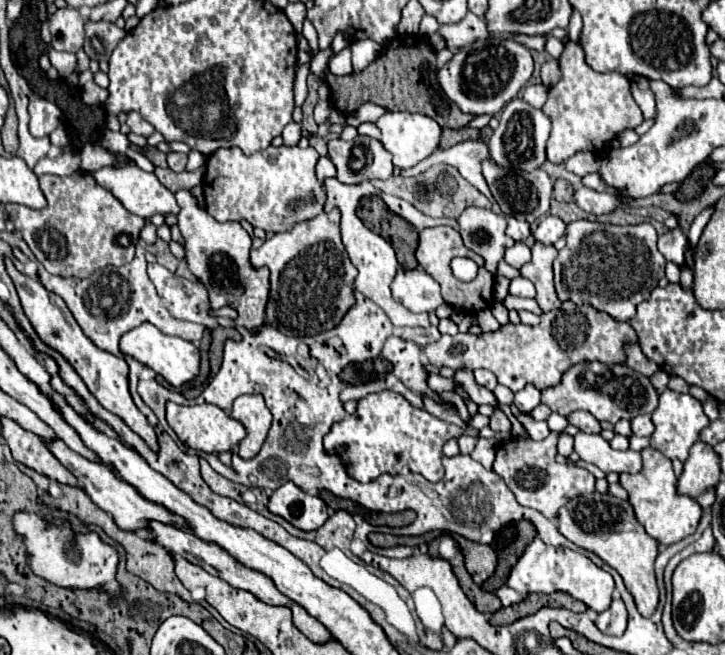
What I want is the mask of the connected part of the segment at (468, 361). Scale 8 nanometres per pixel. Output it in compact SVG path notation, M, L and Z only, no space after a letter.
M564 302L560 310L544 312L542 322L538 326L524 324L508 324L492 334L444 334L438 342L426 344L422 348L428 362L436 368L464 368L476 370L486 368L496 374L498 382L508 386L512 392L522 390L526 384L534 384L536 388L546 388L550 384L558 384L562 372L566 368L582 362L582 360L598 360L604 364L624 364L622 344L636 340L636 332L626 322L610 320L604 312L598 312L590 306L576 306Z

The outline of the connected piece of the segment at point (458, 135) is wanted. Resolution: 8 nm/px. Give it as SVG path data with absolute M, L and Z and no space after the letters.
M446 128L446 130L442 132L442 144L440 144L440 148L450 148L450 146L462 142L462 140L464 140L464 130Z

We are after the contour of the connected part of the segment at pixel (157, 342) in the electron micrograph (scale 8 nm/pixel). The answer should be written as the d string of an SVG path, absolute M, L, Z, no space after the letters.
M148 322L130 330L130 332L126 332L120 338L120 350L122 350L122 354L128 354L128 356L136 358L138 362L146 364L148 368L152 368L154 372L164 376L164 380L170 382L172 386L186 384L188 380L196 378L198 370L200 370L200 352L192 342L182 340L178 336L162 334L156 326L152 326Z

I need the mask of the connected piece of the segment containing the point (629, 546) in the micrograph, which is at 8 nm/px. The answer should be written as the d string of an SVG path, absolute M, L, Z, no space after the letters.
M592 492L590 496L578 496L570 500L558 512L558 530L576 546L594 552L610 568L614 568L634 596L638 612L644 618L652 618L658 606L658 584L654 574L654 560L658 556L658 542L646 534L644 526L636 520L630 502L624 502L612 494Z

